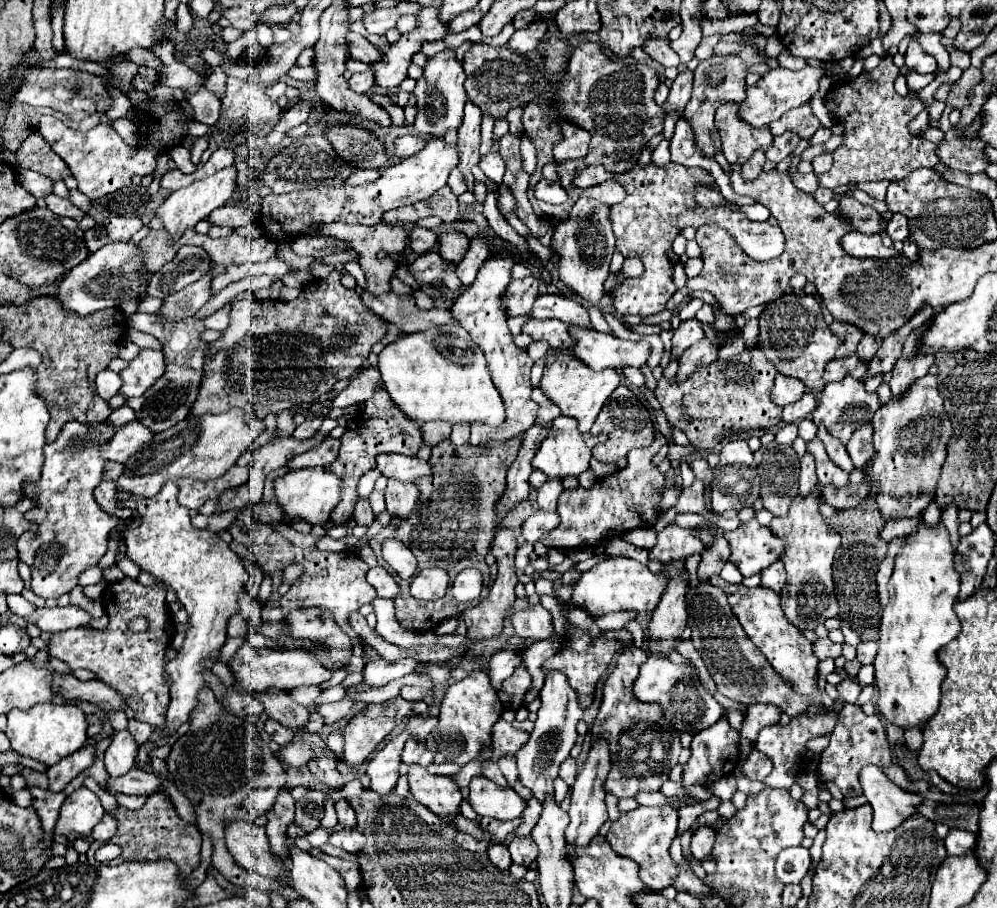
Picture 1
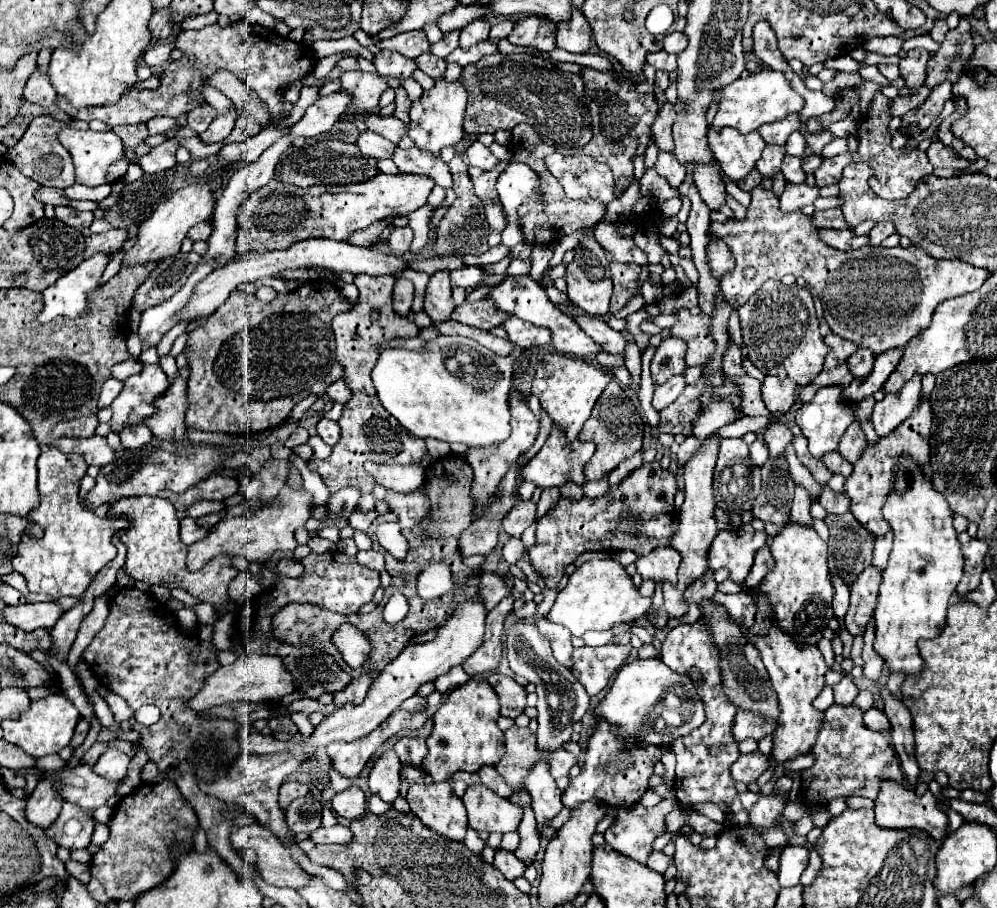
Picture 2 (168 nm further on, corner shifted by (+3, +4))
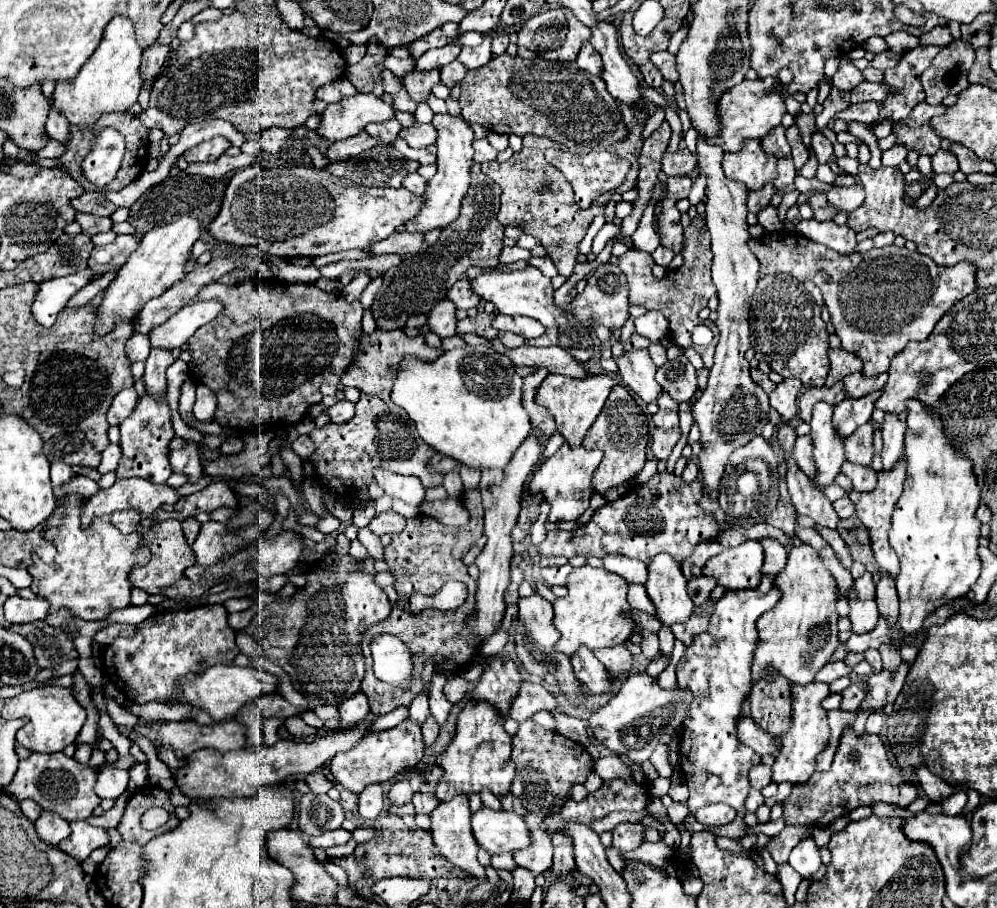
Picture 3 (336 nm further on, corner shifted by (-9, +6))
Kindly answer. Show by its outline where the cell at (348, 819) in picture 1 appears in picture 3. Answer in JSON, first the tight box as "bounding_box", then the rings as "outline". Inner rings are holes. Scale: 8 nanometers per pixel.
{"bounding_box":[358,785,384,819],"outline":[[[368,785],[358,793],[358,813],[364,819],[376,819],[384,807],[382,785]]]}

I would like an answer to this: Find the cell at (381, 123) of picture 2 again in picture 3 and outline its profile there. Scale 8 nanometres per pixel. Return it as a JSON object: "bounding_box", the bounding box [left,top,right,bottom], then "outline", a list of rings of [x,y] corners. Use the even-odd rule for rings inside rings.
{"bounding_box":[398,123,436,149],"outline":[[[414,123],[412,127],[402,127],[398,139],[404,139],[414,149],[424,149],[426,145],[432,145],[436,141],[436,129],[432,125]]]}

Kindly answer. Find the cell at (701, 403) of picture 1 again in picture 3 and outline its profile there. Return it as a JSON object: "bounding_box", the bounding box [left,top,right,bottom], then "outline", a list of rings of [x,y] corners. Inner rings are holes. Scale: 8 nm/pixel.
{"bounding_box":[652,429,682,461],"outline":[[[656,429],[652,435],[652,453],[656,457],[656,461],[666,461],[666,457],[670,455],[672,447],[680,441],[682,431],[676,429]]]}

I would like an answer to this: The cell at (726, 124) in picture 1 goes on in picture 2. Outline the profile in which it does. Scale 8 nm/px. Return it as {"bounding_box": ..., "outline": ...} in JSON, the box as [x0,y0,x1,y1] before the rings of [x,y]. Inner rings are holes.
{"bounding_box":[708,129,766,183],"outline":[[[710,129],[708,133],[708,149],[720,163],[724,175],[738,183],[744,179],[756,165],[756,161],[762,155],[762,149],[766,143],[762,141],[758,131],[752,131],[750,135],[742,135],[736,129],[722,129],[722,133],[716,133]]]}

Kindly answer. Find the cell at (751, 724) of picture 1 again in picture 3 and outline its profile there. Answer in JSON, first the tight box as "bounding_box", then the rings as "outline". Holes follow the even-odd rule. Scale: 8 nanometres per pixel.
{"bounding_box":[738,715,780,755],"outline":[[[750,715],[740,717],[740,721],[738,721],[738,739],[740,739],[740,743],[752,747],[758,755],[764,755],[764,753],[772,755],[780,749],[780,743],[776,741],[776,737],[768,735],[764,729],[760,729]]]}

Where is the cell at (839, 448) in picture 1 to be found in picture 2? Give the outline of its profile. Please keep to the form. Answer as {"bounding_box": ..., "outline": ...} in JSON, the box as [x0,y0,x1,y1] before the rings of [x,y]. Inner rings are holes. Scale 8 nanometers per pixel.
{"bounding_box":[822,451,852,479],"outline":[[[838,451],[826,453],[822,461],[824,461],[824,465],[826,465],[832,473],[840,473],[840,475],[844,475],[846,479],[852,475],[852,465],[850,465],[848,461],[844,461],[844,457],[840,457]]]}

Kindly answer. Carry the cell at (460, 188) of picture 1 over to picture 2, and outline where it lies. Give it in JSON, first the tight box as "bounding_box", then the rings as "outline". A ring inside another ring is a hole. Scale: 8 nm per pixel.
{"bounding_box":[392,147,452,187],"outline":[[[416,147],[412,149],[396,149],[392,153],[392,161],[402,173],[412,175],[426,175],[440,187],[452,187],[452,175],[448,171],[448,165],[442,159],[436,159],[432,153],[420,151]]]}

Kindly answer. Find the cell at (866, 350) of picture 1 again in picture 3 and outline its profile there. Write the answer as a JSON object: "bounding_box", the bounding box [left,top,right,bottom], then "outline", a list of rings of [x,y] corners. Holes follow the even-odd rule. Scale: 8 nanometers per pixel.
{"bounding_box":[842,371,888,399],"outline":[[[858,371],[858,373],[848,375],[848,379],[844,379],[842,383],[844,383],[846,391],[848,391],[848,397],[858,399],[858,397],[864,397],[864,395],[868,395],[872,391],[882,389],[884,383],[886,383],[886,379],[888,379],[886,373],[880,373],[876,377],[864,377],[862,371]]]}

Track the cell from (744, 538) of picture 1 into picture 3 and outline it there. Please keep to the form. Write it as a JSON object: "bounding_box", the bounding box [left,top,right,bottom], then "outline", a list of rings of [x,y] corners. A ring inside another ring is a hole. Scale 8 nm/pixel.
{"bounding_box":[704,541,764,589],"outline":[[[744,541],[708,559],[704,575],[716,577],[718,585],[726,589],[754,589],[762,579],[762,561],[764,551],[760,541]]]}

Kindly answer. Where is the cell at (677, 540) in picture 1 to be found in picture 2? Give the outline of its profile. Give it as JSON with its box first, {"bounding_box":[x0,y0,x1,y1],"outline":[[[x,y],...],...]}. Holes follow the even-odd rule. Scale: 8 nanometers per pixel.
{"bounding_box":[636,547,680,585],"outline":[[[658,547],[646,557],[636,559],[636,571],[642,575],[642,581],[650,579],[654,583],[672,583],[676,585],[676,571],[680,565],[680,553],[672,547]]]}

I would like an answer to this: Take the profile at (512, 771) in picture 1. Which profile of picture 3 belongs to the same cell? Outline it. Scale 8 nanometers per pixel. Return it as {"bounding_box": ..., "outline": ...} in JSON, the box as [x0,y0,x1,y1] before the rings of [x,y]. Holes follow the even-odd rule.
{"bounding_box":[514,813,552,873],"outline":[[[526,813],[526,823],[530,829],[530,847],[516,851],[514,861],[518,865],[524,865],[526,869],[538,873],[544,873],[548,865],[552,865],[552,839],[546,829],[542,829],[542,823],[546,821],[546,815],[542,813]]]}

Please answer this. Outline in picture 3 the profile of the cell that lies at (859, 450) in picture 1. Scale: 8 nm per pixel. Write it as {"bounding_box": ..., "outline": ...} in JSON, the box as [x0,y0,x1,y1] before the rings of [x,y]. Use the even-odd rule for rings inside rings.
{"bounding_box":[846,423,874,465],"outline":[[[864,423],[864,427],[858,427],[850,437],[846,437],[846,459],[860,465],[870,465],[874,457],[874,445],[872,445],[872,425]]]}

